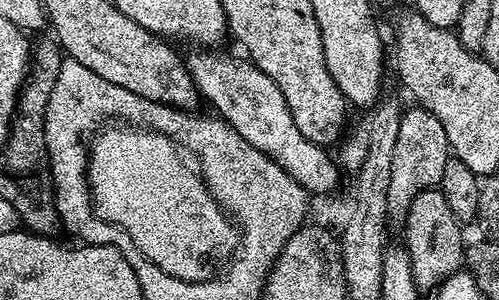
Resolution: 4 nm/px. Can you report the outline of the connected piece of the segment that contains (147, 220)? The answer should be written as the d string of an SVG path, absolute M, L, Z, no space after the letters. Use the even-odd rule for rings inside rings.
M135 124L108 126L89 146L91 209L103 222L118 226L161 272L186 282L206 282L216 273L215 262L230 259L237 245L236 223L215 203L202 177L179 159L171 138Z

